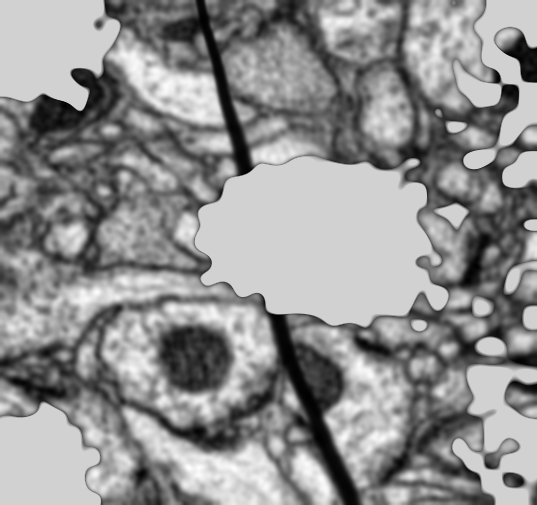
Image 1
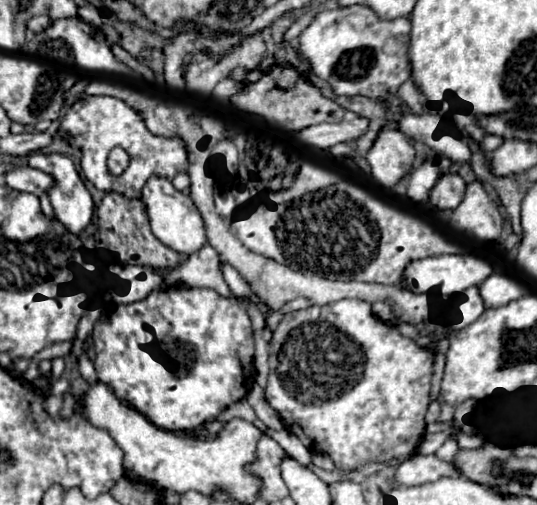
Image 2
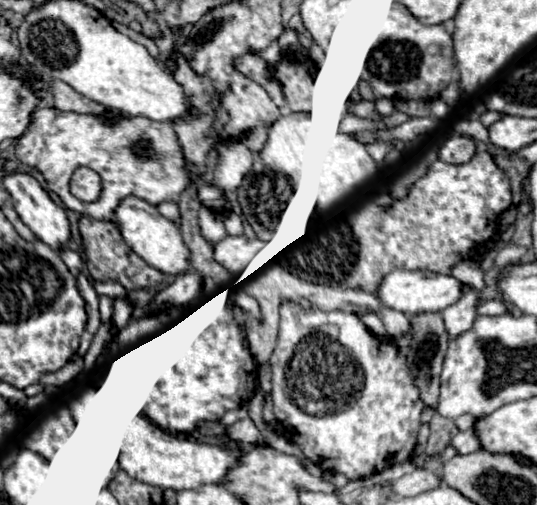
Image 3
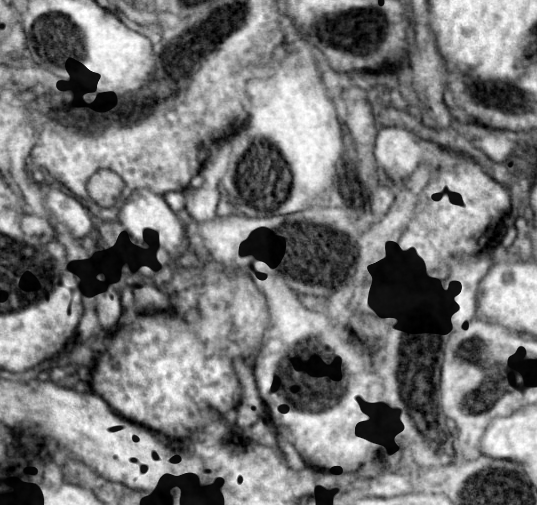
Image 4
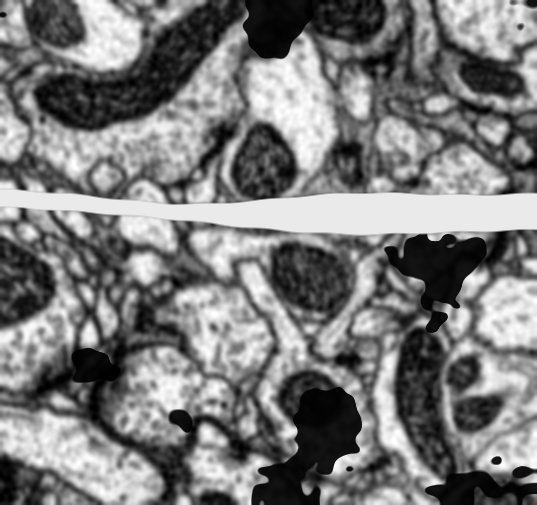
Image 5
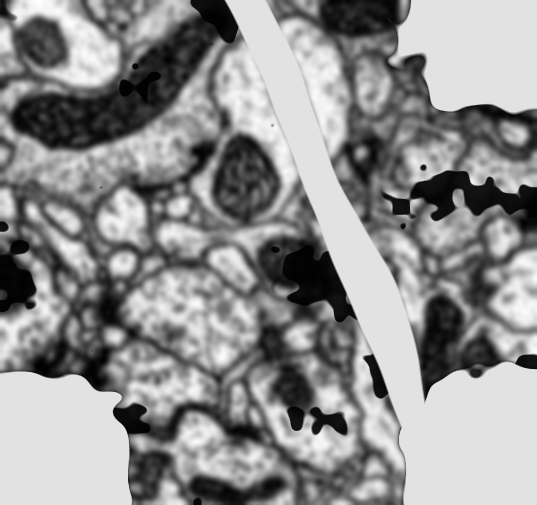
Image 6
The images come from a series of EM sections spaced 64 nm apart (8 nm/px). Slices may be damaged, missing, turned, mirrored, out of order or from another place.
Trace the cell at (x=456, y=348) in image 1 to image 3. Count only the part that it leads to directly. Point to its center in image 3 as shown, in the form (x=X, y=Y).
(x=457, y=318)

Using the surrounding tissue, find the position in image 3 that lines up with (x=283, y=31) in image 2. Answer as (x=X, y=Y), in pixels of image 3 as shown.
(x=292, y=3)

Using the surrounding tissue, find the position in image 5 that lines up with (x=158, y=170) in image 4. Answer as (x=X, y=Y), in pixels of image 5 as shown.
(x=158, y=164)

